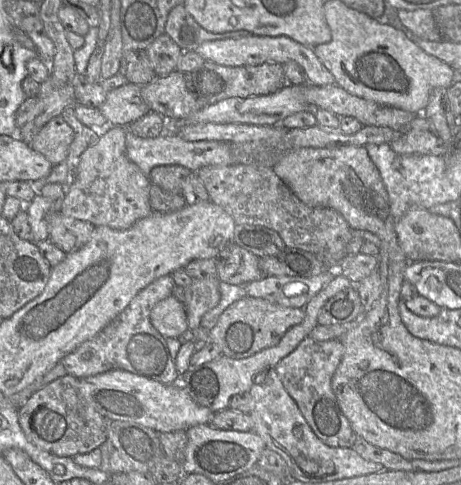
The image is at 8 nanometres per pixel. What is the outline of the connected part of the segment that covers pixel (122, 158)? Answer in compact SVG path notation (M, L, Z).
M121 126L105 127L98 142L81 154L61 203L61 214L89 222L95 227L126 230L153 212L149 199L151 182L126 154L127 129Z

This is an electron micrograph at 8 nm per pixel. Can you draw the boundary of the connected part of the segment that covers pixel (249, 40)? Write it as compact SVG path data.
M249 35L243 38L222 39L205 41L195 50L206 61L211 61L222 66L257 66L264 63L285 64L297 63L306 76L306 83L314 86L325 87L335 84L333 74L323 65L313 52L313 49L304 46L287 36L258 36Z

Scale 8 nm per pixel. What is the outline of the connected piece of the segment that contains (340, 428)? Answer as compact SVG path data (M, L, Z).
M308 336L278 362L275 371L317 437L331 447L351 448L358 435L340 409L331 385L343 354L344 345L340 339L316 341Z

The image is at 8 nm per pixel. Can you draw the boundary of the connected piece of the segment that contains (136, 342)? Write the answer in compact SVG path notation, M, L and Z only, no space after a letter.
M165 275L141 290L103 330L92 339L80 344L60 361L67 374L80 379L121 369L165 385L179 383L180 374L176 369L175 360L170 355L166 340L150 321L153 307L158 302L172 296L174 286L173 278Z

